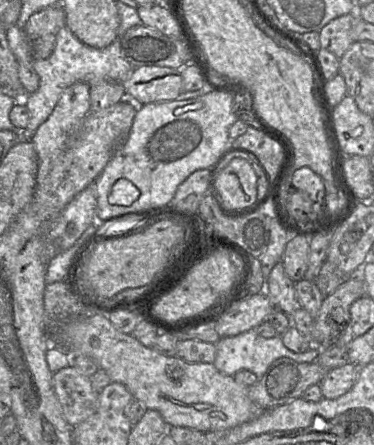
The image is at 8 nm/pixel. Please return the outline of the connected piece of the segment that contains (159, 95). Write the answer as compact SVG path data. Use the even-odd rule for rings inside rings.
M142 66L123 82L126 98L137 105L176 100L181 93L182 68Z

